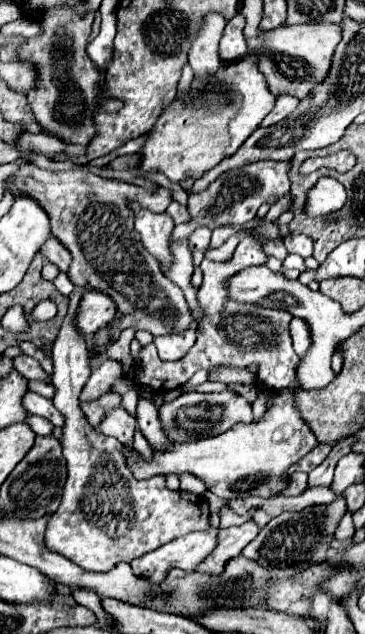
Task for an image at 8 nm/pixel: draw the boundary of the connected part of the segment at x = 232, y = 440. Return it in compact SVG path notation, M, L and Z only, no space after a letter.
M294 387L282 389L276 393L276 399L266 409L266 413L252 423L238 423L222 435L186 441L186 443L170 443L168 447L154 449L152 457L146 459L138 451L126 453L126 465L132 469L136 479L150 479L154 475L182 475L190 473L204 481L206 489L218 497L252 497L260 495L270 499L282 487L286 487L286 479L280 479L282 473L302 459L302 455L310 453L318 441L296 409Z

